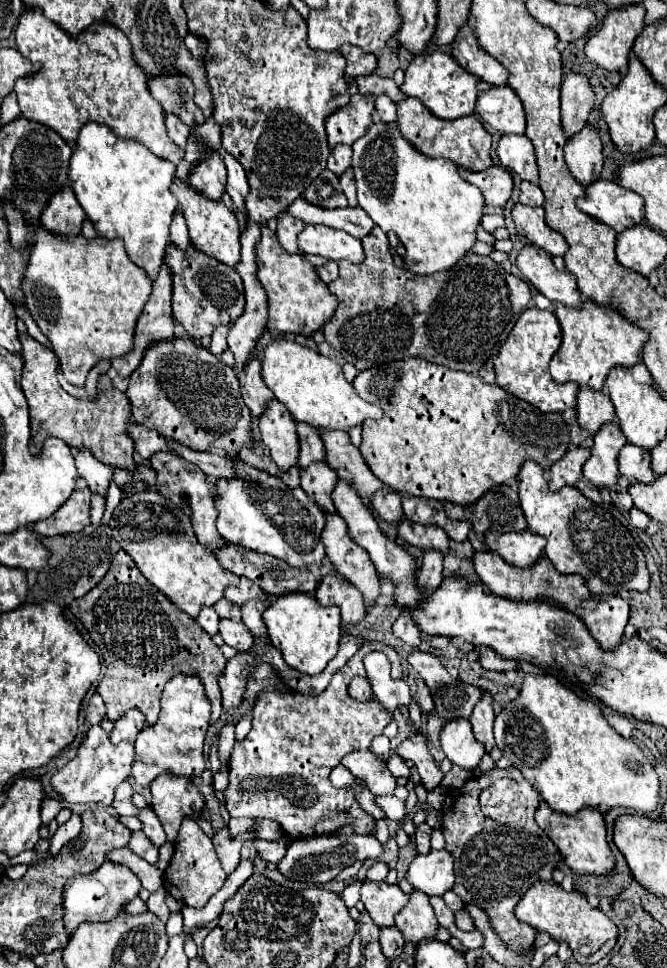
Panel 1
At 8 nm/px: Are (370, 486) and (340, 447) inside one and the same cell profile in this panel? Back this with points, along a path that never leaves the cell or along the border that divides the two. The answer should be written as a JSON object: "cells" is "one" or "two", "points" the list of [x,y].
{"cells":"one","points":[[353,456]]}

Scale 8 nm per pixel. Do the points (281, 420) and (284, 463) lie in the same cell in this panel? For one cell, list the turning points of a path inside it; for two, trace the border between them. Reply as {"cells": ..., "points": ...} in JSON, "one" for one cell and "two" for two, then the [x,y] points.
{"cells":"one","points":[[291,442]]}

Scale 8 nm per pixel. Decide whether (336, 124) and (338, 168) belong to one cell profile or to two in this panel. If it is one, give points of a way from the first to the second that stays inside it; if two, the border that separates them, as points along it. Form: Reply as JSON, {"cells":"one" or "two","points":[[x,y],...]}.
{"cells":"two","points":[[331,151],[334,148],[337,148],[340,144],[345,144],[352,147]]}

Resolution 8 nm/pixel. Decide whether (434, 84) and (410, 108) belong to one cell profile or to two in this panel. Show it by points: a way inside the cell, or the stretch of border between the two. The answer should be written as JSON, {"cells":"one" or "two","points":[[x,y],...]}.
{"cells":"two","points":[[407,97],[420,100],[437,119],[452,121],[476,114]]}

